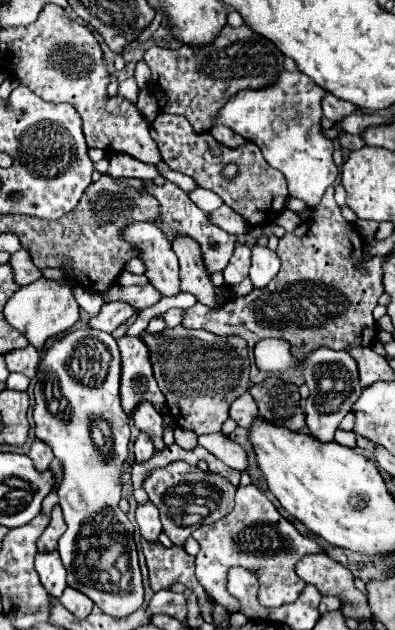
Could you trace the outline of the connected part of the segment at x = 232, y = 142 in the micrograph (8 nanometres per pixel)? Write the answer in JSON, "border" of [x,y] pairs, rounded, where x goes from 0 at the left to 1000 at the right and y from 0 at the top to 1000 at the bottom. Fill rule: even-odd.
{"border":[[[552,198],[552,202],[537,202],[537,208],[542,208],[542,221],[557,224],[562,230],[572,230],[572,233],[608,233],[608,230],[623,227],[618,217],[597,214],[597,211],[582,208],[577,202],[557,202],[557,198]]]}

